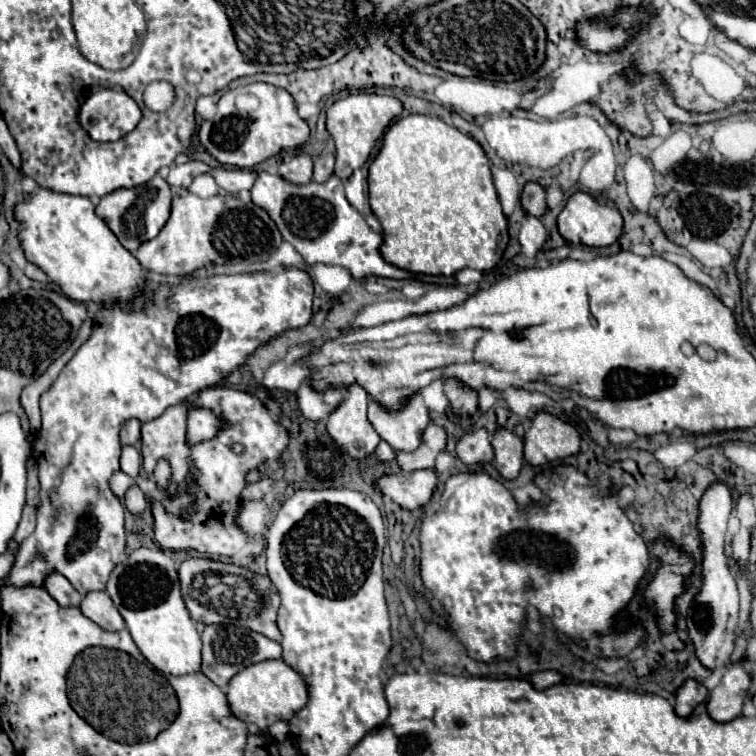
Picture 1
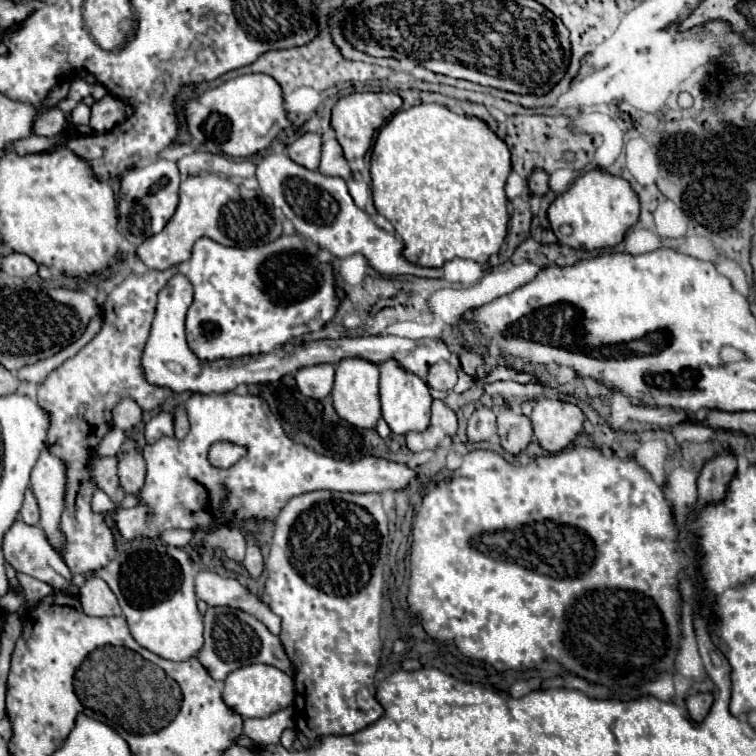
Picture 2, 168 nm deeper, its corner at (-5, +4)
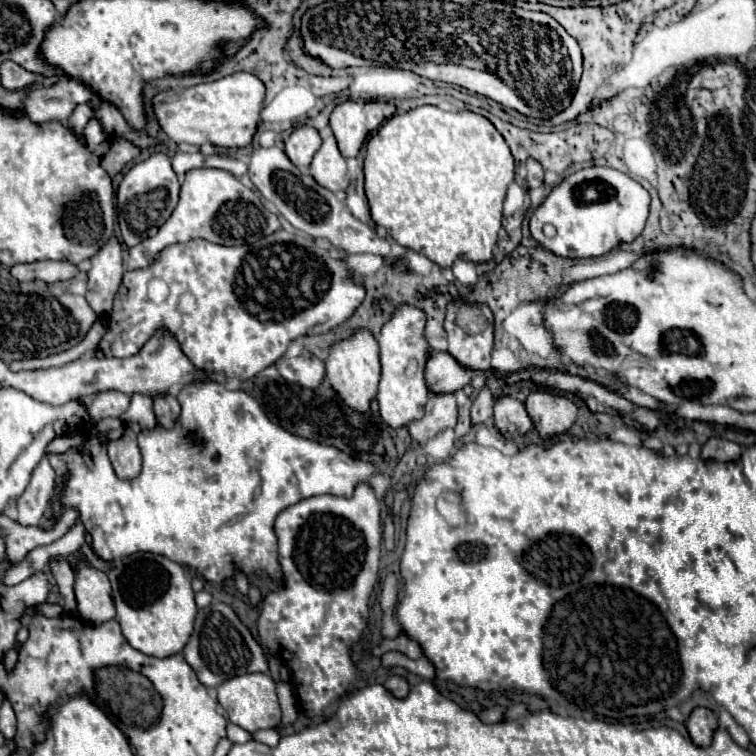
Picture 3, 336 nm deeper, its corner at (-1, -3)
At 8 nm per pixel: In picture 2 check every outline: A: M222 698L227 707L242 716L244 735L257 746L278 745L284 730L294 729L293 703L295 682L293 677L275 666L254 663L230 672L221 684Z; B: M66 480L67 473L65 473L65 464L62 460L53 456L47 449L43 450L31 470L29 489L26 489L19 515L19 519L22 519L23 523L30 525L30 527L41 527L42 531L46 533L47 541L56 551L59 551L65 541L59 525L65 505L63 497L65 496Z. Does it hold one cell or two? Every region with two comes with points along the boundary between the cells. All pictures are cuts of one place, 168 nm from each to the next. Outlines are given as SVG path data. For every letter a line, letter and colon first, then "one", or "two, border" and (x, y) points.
A: two, border (292, 707), (284, 707), (264, 717), (247, 717), (245, 719)
B: two, border (28, 489), (33, 493), (38, 506), (39, 526)

